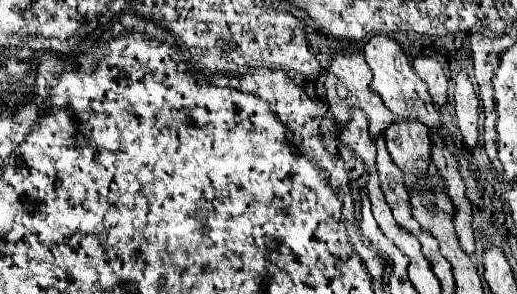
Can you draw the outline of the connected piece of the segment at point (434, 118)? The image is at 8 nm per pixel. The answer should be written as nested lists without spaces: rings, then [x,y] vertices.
[[[382,35],[373,36],[363,46],[363,54],[365,54],[365,60],[367,60],[371,72],[373,72],[371,90],[383,98],[385,106],[395,114],[395,118],[417,118],[429,128],[441,128],[439,114],[429,98],[425,82],[421,82],[421,78],[413,72],[405,52],[401,50],[401,46],[393,38]]]

